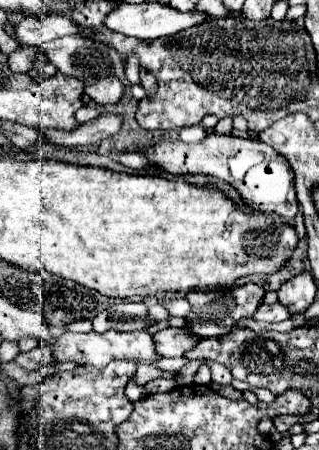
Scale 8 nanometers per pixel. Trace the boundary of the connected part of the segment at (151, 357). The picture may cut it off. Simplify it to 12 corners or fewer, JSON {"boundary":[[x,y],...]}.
{"boundary":[[148,331],[64,333],[58,361],[94,365],[110,357],[156,361]]}

